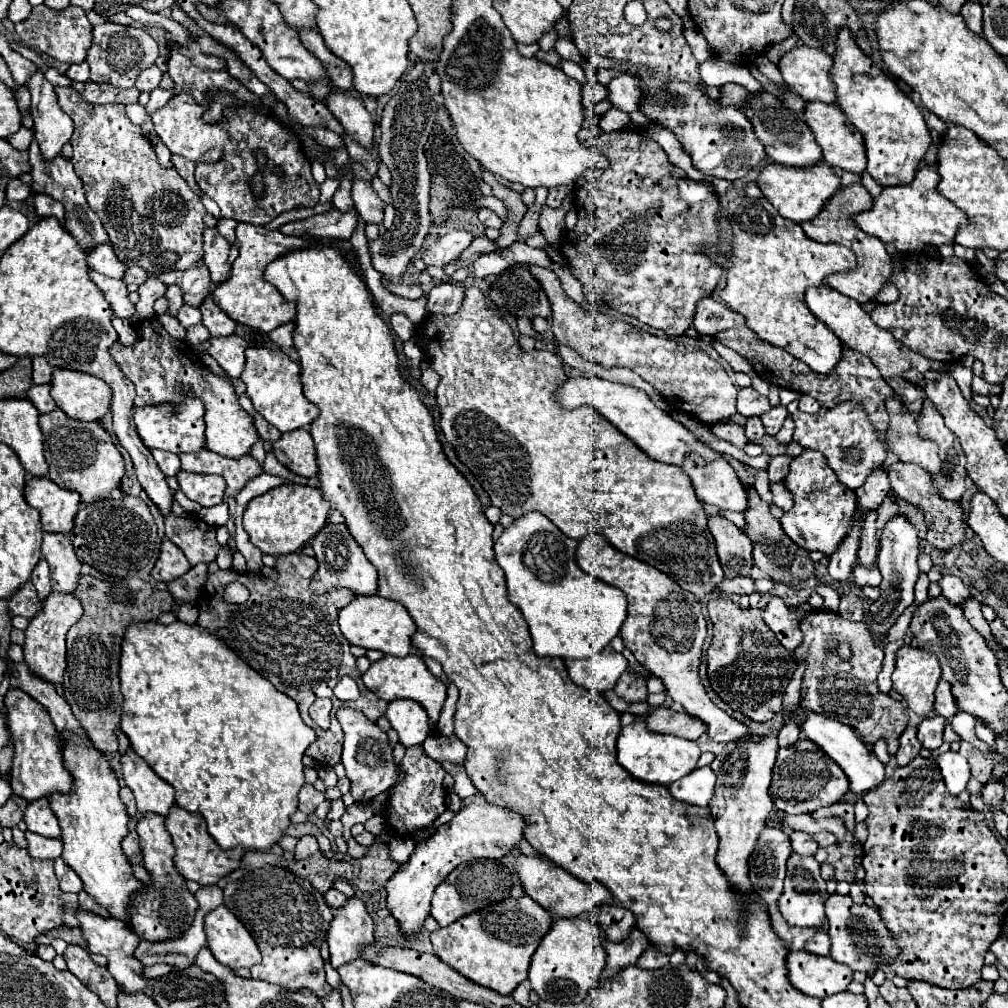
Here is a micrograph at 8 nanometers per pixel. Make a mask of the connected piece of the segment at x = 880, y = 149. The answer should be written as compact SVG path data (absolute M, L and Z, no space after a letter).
M849 29L841 31L833 61L831 77L837 87L837 103L847 119L865 137L867 173L881 187L911 183L921 159L931 145L931 133L925 125L921 109L897 87L897 83L887 73L883 73L873 63L869 55L857 47Z

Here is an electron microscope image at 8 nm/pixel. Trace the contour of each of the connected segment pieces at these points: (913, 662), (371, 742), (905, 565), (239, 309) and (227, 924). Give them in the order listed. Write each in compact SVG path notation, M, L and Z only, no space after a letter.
M903 645L897 651L897 665L891 679L893 689L901 693L915 715L935 715L935 689L937 681L941 679L941 667L935 655L929 655L919 647Z
M339 709L337 717L339 717L343 733L345 733L341 763L347 771L347 777L351 779L351 795L359 803L367 803L375 795L379 795L379 793L387 791L389 787L393 787L397 777L399 777L397 765L393 761L393 747L387 739L387 733L381 727L377 727L377 723L369 721L361 711Z
M899 513L885 521L881 529L881 547L879 547L879 563L877 563L877 569L883 575L883 581L879 585L881 597L869 607L869 617L867 617L869 621L865 621L873 635L885 635L889 627L895 623L895 619L913 603L913 589L919 575L919 565L917 565L917 555L921 553L919 545L921 539L917 535L917 529L905 515Z
M239 223L237 225L237 241L235 245L239 247L239 257L231 265L231 275L217 283L211 297L213 301L227 311L235 321L245 323L249 327L261 329L265 333L273 331L275 327L289 323L295 319L295 303L289 303L283 299L283 295L263 279L263 269L269 261L273 261L277 255L287 253L291 249L301 249L307 245L305 239L301 237L285 237L279 231L269 231L265 227L255 227L249 223Z
M219 905L205 915L205 933L207 945L215 959L233 971L261 963L261 951L257 943L225 905Z

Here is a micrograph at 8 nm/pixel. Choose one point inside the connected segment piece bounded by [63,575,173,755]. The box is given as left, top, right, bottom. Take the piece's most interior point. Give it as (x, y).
(91, 684)

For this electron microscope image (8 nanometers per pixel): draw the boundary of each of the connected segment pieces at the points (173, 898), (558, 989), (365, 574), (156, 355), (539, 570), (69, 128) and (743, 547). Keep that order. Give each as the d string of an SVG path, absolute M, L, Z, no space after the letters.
M155 813L137 815L137 833L141 839L143 863L147 871L153 875L155 885L145 887L145 891L135 895L137 901L131 903L133 929L141 939L147 939L147 941L163 941L163 939L181 937L183 931L193 923L197 899L187 889L185 879L179 875L179 871L173 865L175 847L171 843L171 835L165 831L165 817L155 815Z
M555 917L551 929L541 939L537 951L531 957L529 981L531 989L539 993L541 999L553 1003L579 1003L597 987L601 973L605 969L605 937L601 927L593 921L593 917Z
M327 523L313 539L315 557L319 561L319 573L315 575L317 591L327 591L329 587L349 587L355 595L373 595L377 593L377 571L351 537L347 525Z
M159 319L139 321L139 337L133 345L121 345L117 339L111 345L111 357L117 367L133 381L137 389L135 407L159 405L159 403L183 403L187 397L197 397L205 405L205 447L225 457L241 457L249 453L257 439L253 417L239 405L235 389L229 381L203 369L197 353L183 341L173 339L161 325Z
M527 513L525 517L513 521L511 527L495 543L495 557L499 567L503 567L507 577L507 597L517 605L529 625L533 639L533 649L539 657L559 657L559 659L587 659L601 651L619 633L627 617L627 599L617 587L607 585L587 571L581 571L575 561L577 541L563 535L545 515Z
M41 71L33 75L27 83L31 91L31 115L33 115L33 135L45 157L55 157L61 147L73 135L73 121L61 111L53 85L43 77Z
M723 515L709 517L709 529L717 543L717 555L721 559L725 577L749 577L753 567L753 543Z

